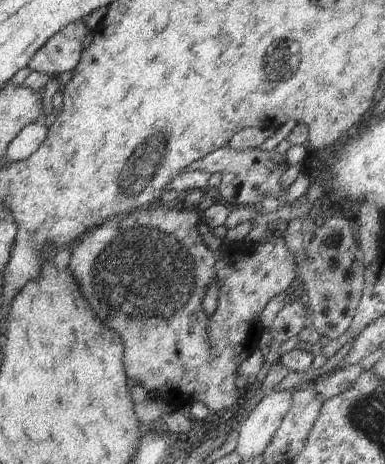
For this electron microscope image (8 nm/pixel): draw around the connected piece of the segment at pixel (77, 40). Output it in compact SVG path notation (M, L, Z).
M84 20L67 24L33 54L28 67L35 72L45 72L51 76L69 72L79 62L85 34L92 31Z

